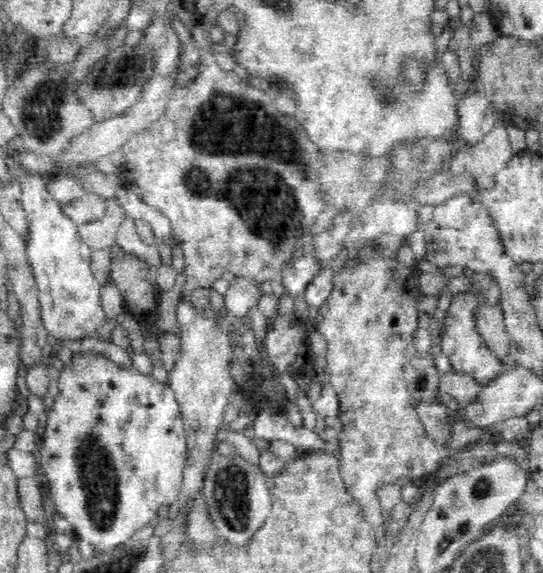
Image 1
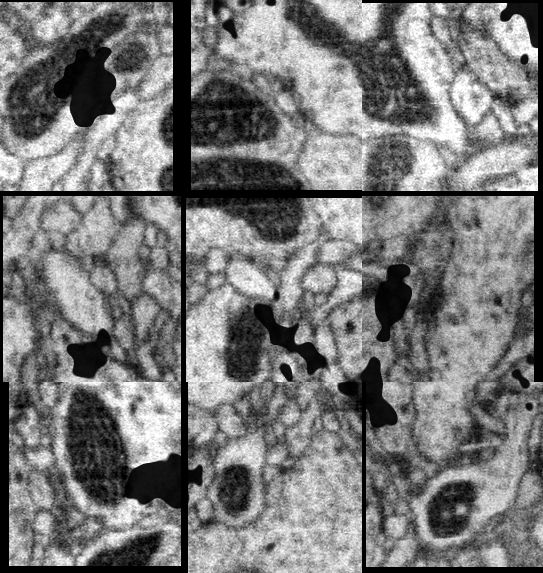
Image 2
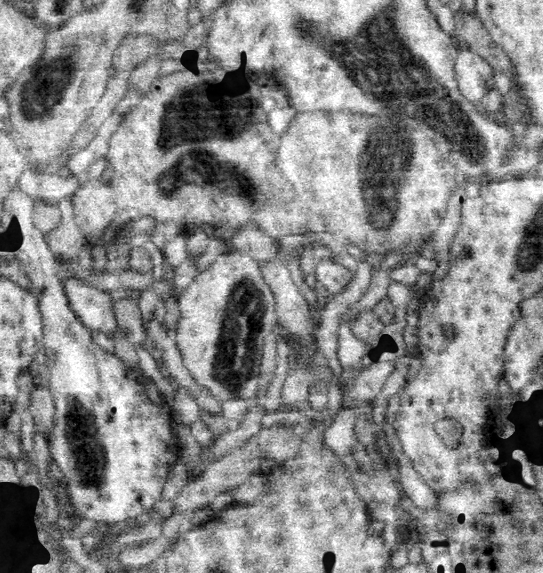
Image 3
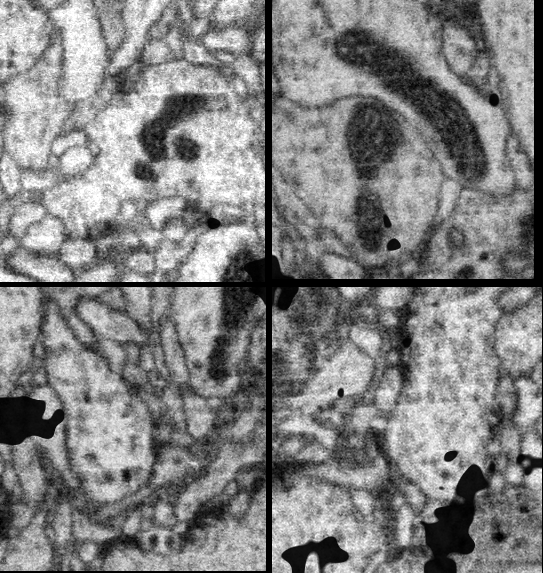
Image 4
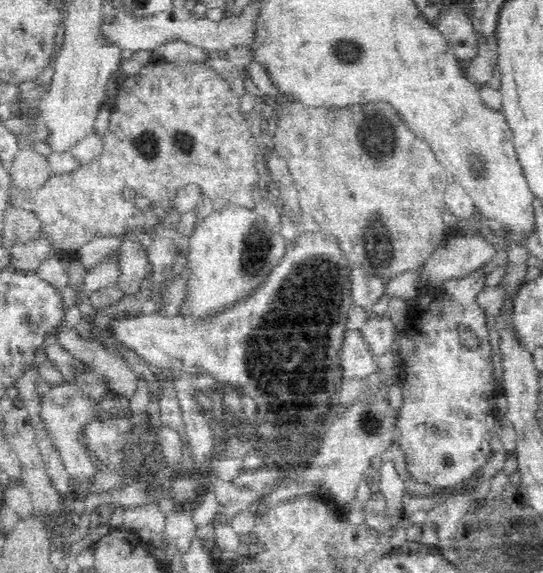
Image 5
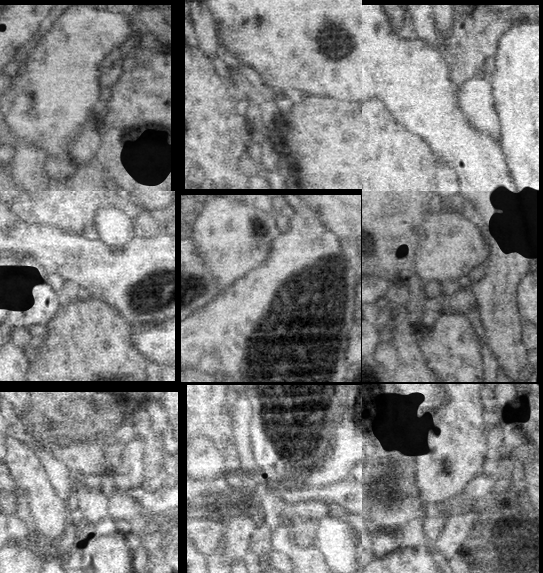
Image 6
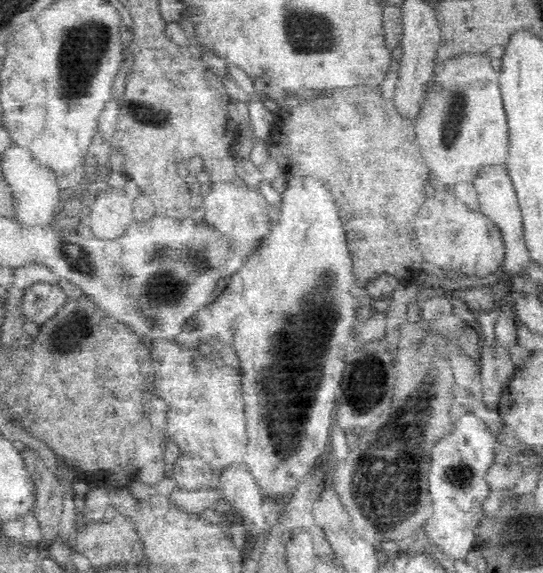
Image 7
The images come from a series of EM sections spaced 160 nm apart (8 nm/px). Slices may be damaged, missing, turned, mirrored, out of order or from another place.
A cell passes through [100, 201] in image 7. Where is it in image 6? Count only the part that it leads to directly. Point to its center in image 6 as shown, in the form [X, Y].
[115, 228]

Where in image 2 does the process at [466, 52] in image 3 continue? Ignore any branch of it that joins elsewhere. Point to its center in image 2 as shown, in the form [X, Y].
[473, 98]

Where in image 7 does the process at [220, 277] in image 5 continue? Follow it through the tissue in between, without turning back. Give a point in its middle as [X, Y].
[233, 207]

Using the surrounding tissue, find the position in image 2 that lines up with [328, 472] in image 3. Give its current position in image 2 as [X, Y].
[334, 472]

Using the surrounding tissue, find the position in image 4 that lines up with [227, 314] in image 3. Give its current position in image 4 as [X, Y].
[221, 312]

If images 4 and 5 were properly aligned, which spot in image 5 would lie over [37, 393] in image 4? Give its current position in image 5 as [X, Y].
[43, 395]

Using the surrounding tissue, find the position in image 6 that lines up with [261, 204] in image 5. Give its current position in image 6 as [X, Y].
[259, 207]

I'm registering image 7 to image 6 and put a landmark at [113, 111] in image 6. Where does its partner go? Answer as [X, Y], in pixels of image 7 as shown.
[123, 106]

